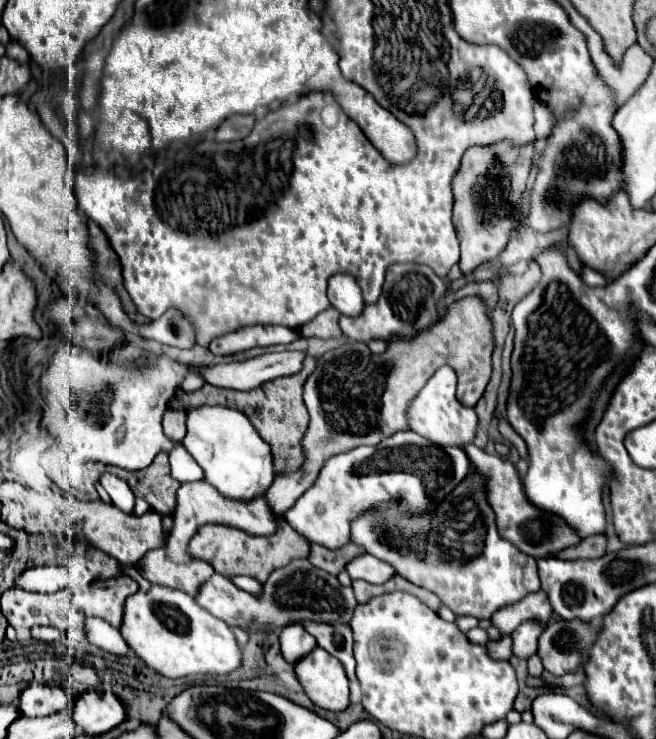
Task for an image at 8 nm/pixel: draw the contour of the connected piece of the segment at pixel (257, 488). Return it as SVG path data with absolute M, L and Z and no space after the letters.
M202 405L186 413L186 427L188 431L182 445L204 469L204 479L214 485L218 493L234 501L250 501L266 495L274 481L274 457L270 445L240 411Z

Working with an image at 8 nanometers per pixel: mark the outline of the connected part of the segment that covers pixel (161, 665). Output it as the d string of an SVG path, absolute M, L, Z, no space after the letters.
M133 565L125 566L124 573L138 581L140 589L126 599L124 605L124 629L122 635L128 639L132 651L154 671L164 677L176 679L198 673L224 675L242 665L242 649L228 623L220 621L190 595L172 591L160 585L148 583Z

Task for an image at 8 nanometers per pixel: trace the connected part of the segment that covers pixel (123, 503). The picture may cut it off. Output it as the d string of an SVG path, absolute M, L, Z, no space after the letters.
M104 473L100 477L100 485L106 489L106 493L110 495L110 499L116 507L127 514L132 513L136 497L124 479L110 475L110 473Z

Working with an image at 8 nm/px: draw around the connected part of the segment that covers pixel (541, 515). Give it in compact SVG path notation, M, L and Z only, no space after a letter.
M466 445L464 451L468 453L474 469L480 469L480 473L484 473L488 477L488 501L490 501L492 509L496 511L496 523L498 523L500 535L504 539L508 537L508 541L512 541L518 549L522 549L524 553L538 557L538 559L550 557L552 553L564 551L582 541L578 531L574 527L570 527L562 517L542 511L528 501L528 497L524 493L524 485L522 485L522 477L518 475L516 467L510 461L504 461L496 455L488 455L486 451L478 449L476 445Z

